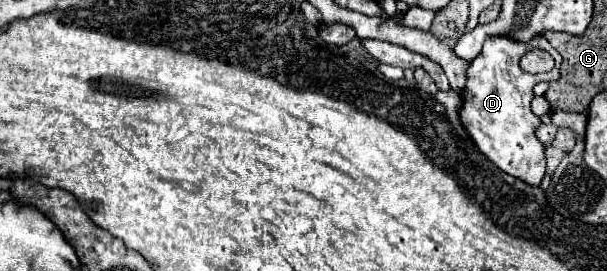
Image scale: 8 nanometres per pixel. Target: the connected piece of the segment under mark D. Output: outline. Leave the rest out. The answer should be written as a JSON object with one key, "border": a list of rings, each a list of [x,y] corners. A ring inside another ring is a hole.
{"border":[[[490,36],[480,52],[480,56],[470,64],[468,68],[468,84],[464,88],[462,100],[464,106],[460,110],[460,118],[478,146],[478,150],[492,160],[502,172],[520,178],[522,182],[530,186],[540,186],[544,172],[546,172],[546,158],[544,158],[544,146],[536,138],[536,128],[542,124],[540,118],[530,110],[530,102],[534,98],[534,84],[538,82],[552,82],[560,76],[560,64],[562,56],[542,38],[524,44],[510,40],[506,36]],[[542,48],[550,52],[554,58],[554,68],[544,74],[530,74],[520,68],[520,58],[532,50]]]}

